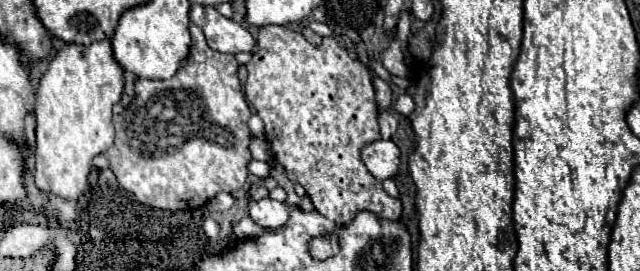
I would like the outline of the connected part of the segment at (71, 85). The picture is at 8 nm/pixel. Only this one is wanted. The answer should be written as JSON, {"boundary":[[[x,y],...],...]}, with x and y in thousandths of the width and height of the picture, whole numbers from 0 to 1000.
{"boundary":[[[173,151],[105,166],[77,232],[55,343],[58,565],[52,668],[61,705],[117,742],[136,697],[142,587],[177,535],[173,402],[192,343],[192,255],[180,232]]]}

